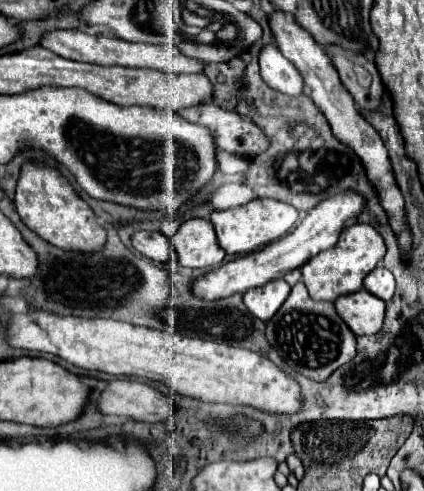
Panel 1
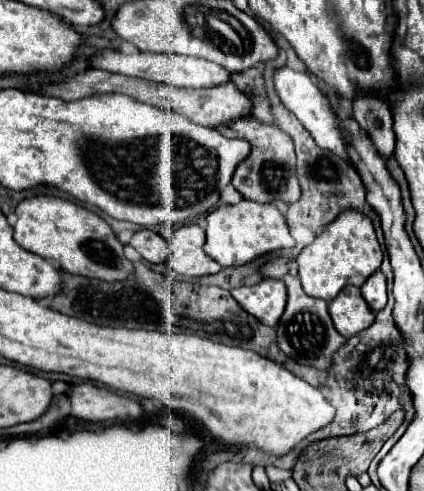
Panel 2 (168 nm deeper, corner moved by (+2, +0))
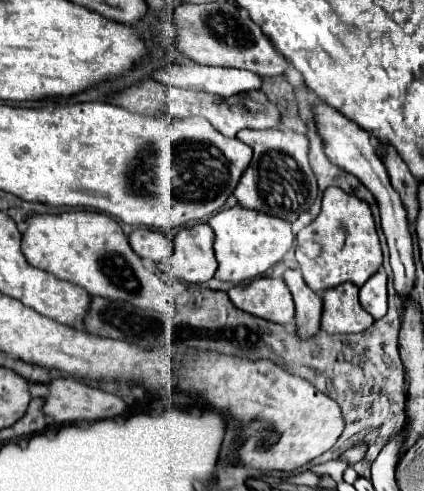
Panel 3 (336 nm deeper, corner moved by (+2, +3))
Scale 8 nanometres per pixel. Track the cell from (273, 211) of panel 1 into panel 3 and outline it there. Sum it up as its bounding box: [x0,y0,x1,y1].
[208,205,294,283]

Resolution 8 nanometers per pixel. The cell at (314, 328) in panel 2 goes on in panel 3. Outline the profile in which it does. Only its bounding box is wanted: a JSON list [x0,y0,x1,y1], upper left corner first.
[284,269,322,339]

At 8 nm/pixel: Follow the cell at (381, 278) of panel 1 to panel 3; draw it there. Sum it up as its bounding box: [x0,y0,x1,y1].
[360,269,386,319]

